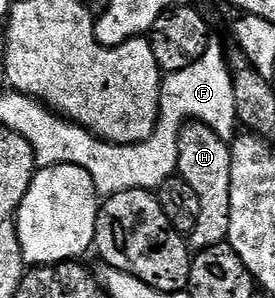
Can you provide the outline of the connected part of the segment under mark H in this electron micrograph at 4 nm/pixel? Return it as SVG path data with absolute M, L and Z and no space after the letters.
M190 122L181 129L178 140L179 162L177 172L180 179L193 187L199 194L199 210L201 221L191 234L191 244L194 249L210 248L216 244L228 241L233 230L233 215L231 214L231 144L223 139L211 126Z

